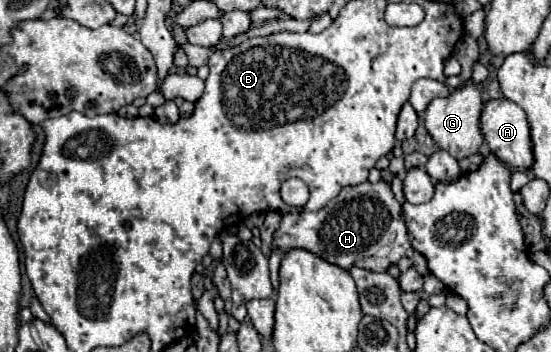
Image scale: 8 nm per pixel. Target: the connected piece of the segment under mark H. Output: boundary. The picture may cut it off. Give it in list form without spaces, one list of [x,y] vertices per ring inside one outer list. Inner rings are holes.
[[[383,180],[375,184],[363,182],[357,186],[345,186],[341,194],[319,212],[299,210],[283,214],[281,226],[273,234],[273,250],[289,252],[293,248],[309,250],[311,254],[343,270],[357,266],[359,260],[377,256],[383,248],[387,248],[389,266],[397,264],[403,256],[411,258],[415,252],[407,240],[401,204],[395,200],[391,186]]]

